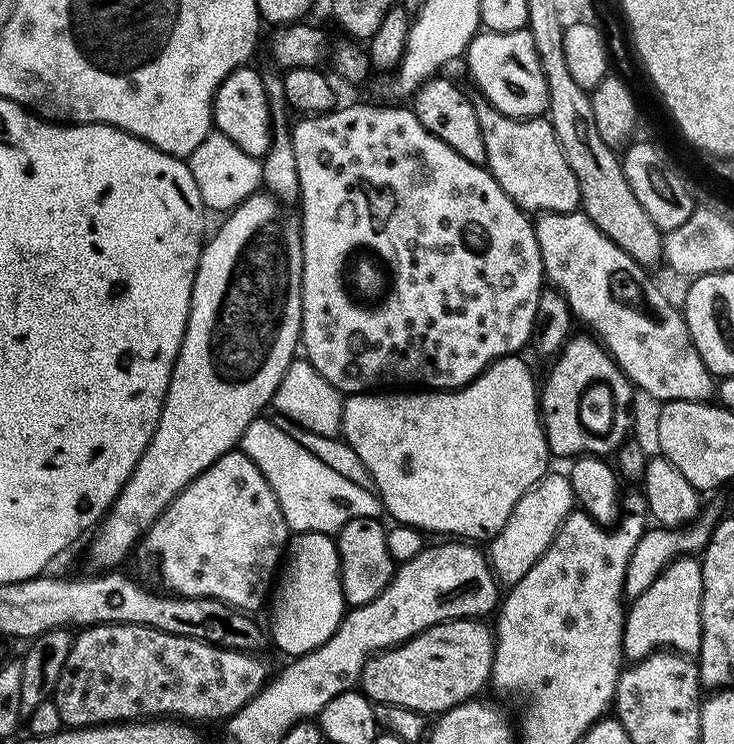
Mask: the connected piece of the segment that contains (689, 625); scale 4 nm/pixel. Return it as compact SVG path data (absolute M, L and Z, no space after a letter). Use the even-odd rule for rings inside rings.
M692 556L673 560L654 578L650 590L631 601L624 618L622 646L629 661L645 660L652 652L671 650L696 654L702 642L702 566Z

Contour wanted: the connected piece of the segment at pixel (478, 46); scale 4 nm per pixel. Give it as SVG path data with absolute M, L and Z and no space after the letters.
M481 30L468 44L466 61L472 80L487 103L502 114L517 118L540 118L548 111L546 74L531 32L489 32Z

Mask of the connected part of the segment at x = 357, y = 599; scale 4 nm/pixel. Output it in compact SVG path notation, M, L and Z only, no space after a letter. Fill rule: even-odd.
M354 518L342 526L335 537L340 559L340 581L345 605L361 608L366 602L374 602L385 586L392 581L398 564L387 548L387 531L377 518Z

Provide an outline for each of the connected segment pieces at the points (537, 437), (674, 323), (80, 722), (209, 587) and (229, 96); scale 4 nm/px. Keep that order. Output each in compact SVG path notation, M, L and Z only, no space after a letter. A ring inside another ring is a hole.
M519 355L502 356L495 360L489 368L478 378L474 378L465 388L454 388L451 390L369 390L359 394L352 394L345 399L342 410L342 426L340 431L342 438L362 458L366 470L376 483L376 492L379 495L380 503L385 513L393 516L397 525L408 525L411 528L419 529L424 534L429 532L445 532L448 538L463 538L468 542L491 542L500 533L502 526L510 518L514 506L534 487L540 479L549 471L548 460L548 439L544 436L544 425L540 418L540 406L538 403L538 380L532 377L528 364L519 360Z
M583 210L575 212L546 212L537 215L534 220L534 227L536 229L536 237L538 238L538 246L542 254L542 262L544 263L544 275L547 283L553 289L556 289L564 296L566 302L569 304L569 310L577 321L580 320L585 324L587 331L595 336L601 344L607 348L608 353L616 359L617 366L623 370L624 375L632 381L637 389L640 388L648 396L653 396L656 402L667 402L669 400L699 400L701 402L708 402L714 396L714 376L708 371L708 367L702 362L702 358L698 354L698 350L694 346L694 342L690 338L690 330L684 321L683 311L679 307L676 308L667 300L666 297L660 293L660 288L647 276L645 265L640 264L634 258L630 258L630 254L626 254L626 250L622 250L620 246L615 244L609 236L602 234L602 230L598 230L598 226L594 226L594 222L590 222L588 215Z
M96 624L75 633L54 699L62 724L70 728L153 718L224 722L257 696L270 679L267 662L256 655L260 654L166 634L150 626Z
M233 450L176 495L144 533L142 548L156 556L160 580L169 593L220 600L256 614L269 599L289 539L290 529L270 482L246 453Z
M252 66L236 68L221 82L216 91L216 97L212 99L212 123L215 131L226 134L230 142L238 142L238 146L242 146L246 154L263 158L272 141L272 114L268 105L268 95L264 89L264 77L259 71L255 72Z

